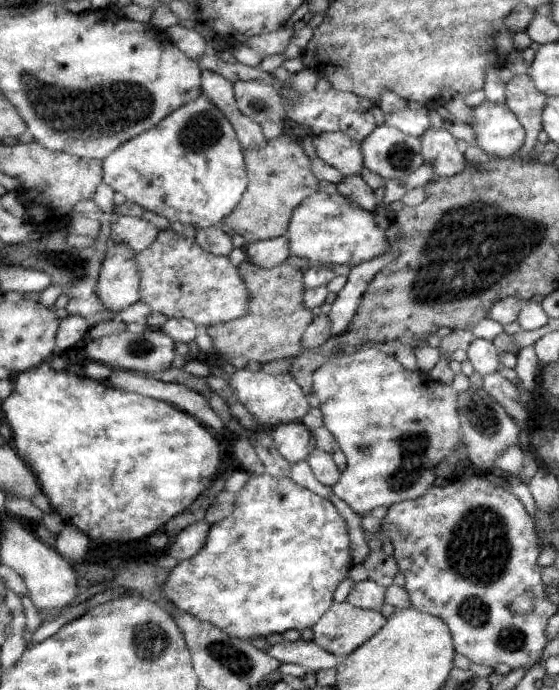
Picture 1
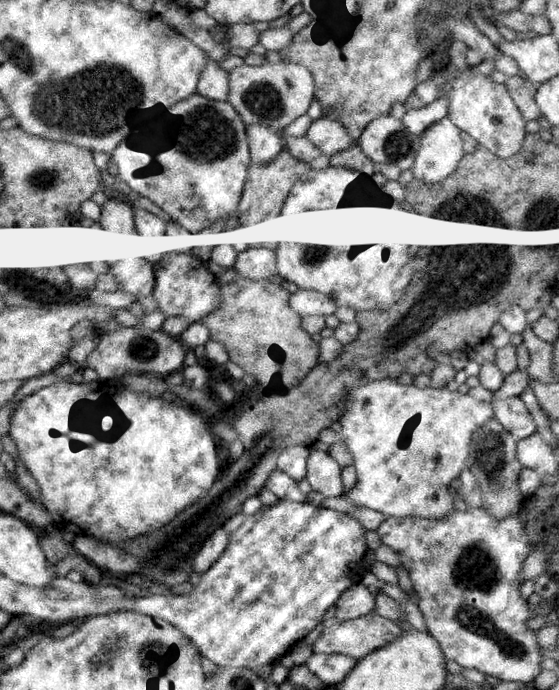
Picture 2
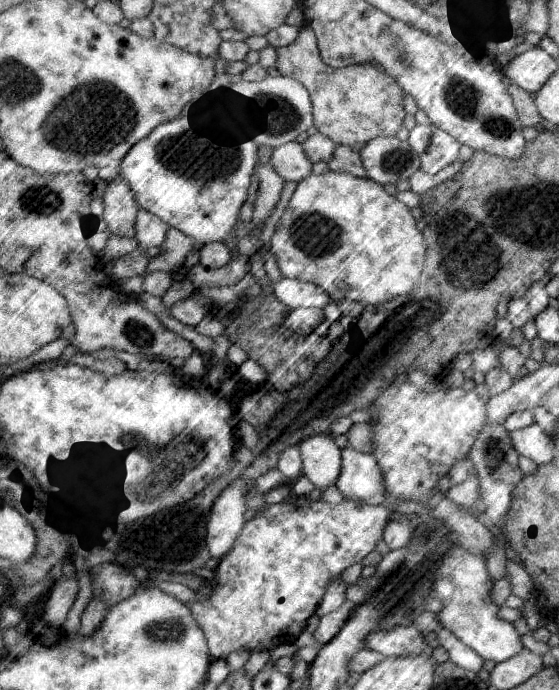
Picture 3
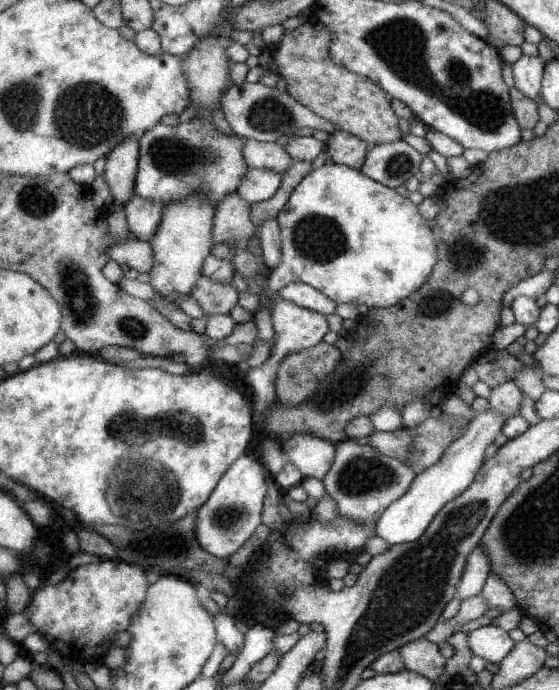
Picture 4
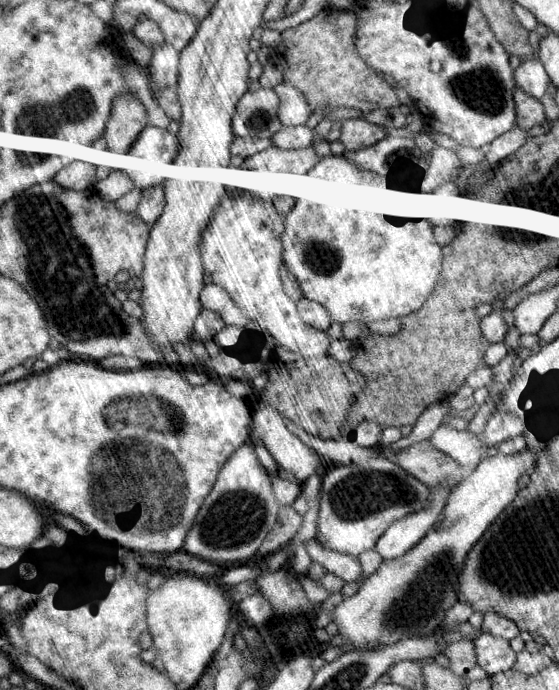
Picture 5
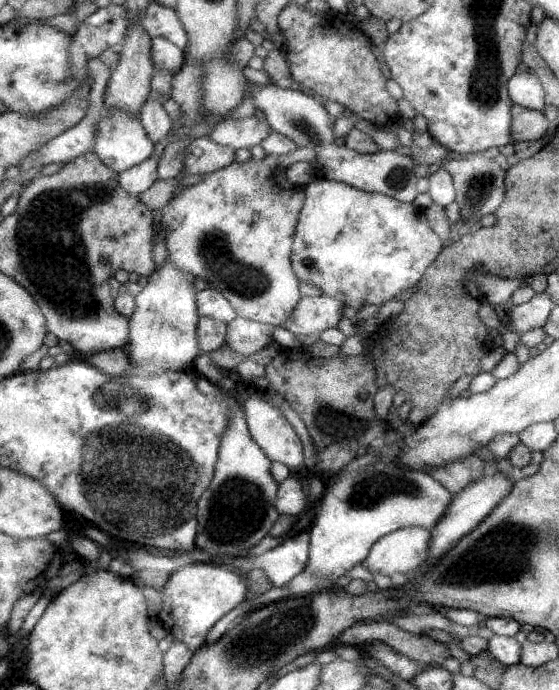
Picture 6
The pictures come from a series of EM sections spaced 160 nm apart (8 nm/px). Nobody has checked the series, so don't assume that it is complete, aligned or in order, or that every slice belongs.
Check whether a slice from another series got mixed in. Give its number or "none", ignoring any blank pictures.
none

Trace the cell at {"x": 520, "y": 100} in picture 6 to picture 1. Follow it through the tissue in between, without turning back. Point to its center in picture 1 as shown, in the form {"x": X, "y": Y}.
{"x": 551, "y": 69}

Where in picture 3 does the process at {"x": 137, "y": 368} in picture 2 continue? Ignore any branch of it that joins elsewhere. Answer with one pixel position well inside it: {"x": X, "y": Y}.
{"x": 40, "y": 226}

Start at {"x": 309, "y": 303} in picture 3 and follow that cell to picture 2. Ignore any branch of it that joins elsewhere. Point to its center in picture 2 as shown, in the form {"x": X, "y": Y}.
{"x": 306, "y": 304}

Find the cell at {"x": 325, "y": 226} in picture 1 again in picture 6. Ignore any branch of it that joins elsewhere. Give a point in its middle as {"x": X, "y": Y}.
{"x": 364, "y": 248}

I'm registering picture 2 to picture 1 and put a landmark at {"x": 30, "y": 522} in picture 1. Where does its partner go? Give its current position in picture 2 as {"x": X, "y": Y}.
{"x": 31, "y": 531}

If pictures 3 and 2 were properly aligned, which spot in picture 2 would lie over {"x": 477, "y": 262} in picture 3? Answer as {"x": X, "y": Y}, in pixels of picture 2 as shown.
{"x": 477, "y": 270}

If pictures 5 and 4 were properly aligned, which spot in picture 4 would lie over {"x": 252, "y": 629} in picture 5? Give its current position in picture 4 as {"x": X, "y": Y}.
{"x": 253, "y": 625}

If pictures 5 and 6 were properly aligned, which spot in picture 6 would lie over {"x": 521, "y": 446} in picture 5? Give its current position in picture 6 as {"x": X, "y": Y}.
{"x": 522, "y": 441}

